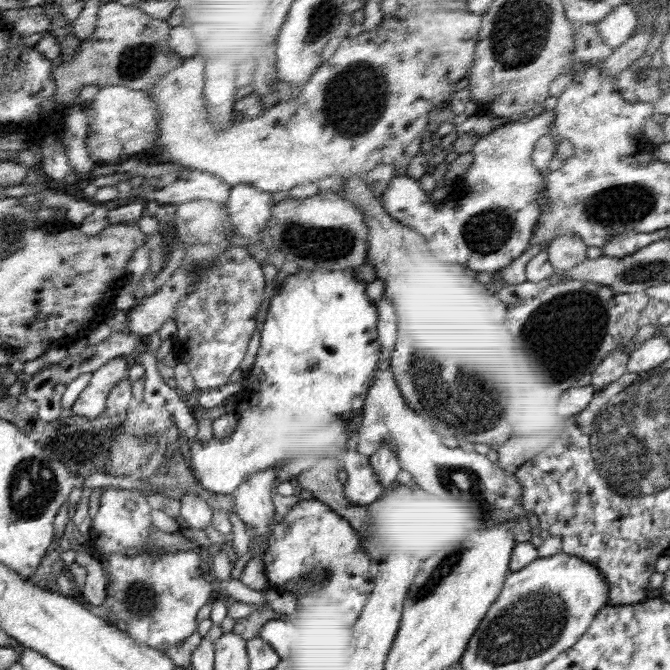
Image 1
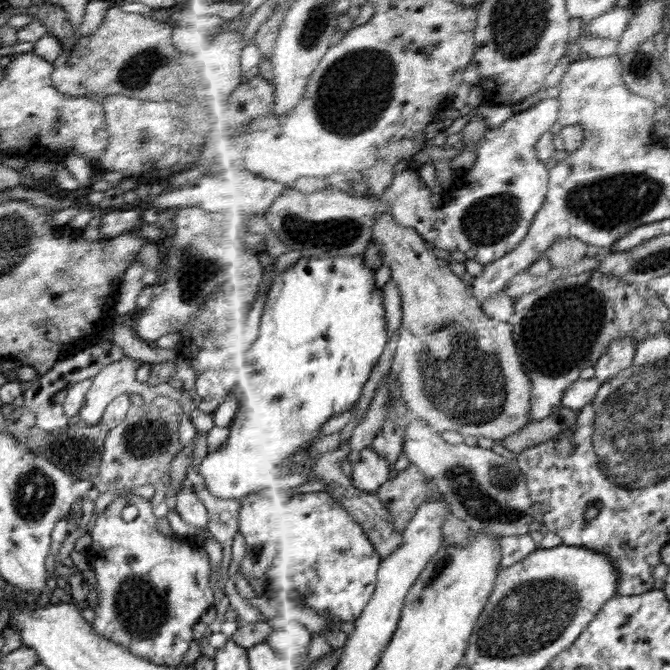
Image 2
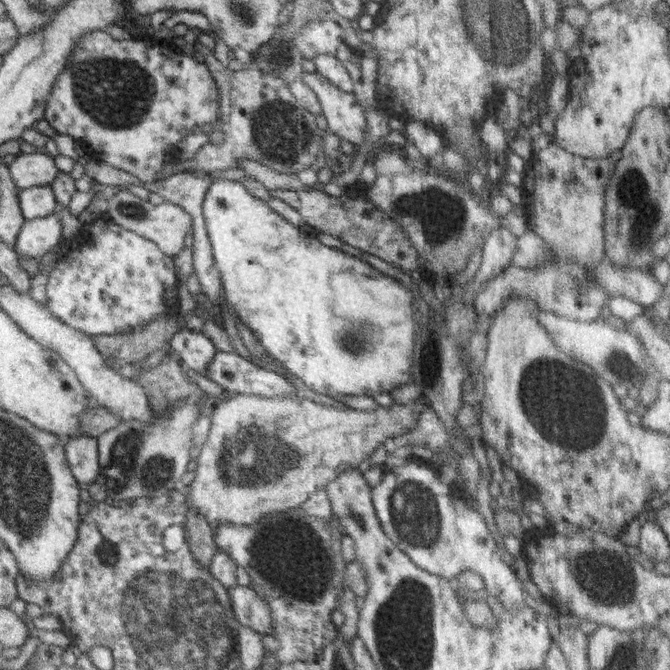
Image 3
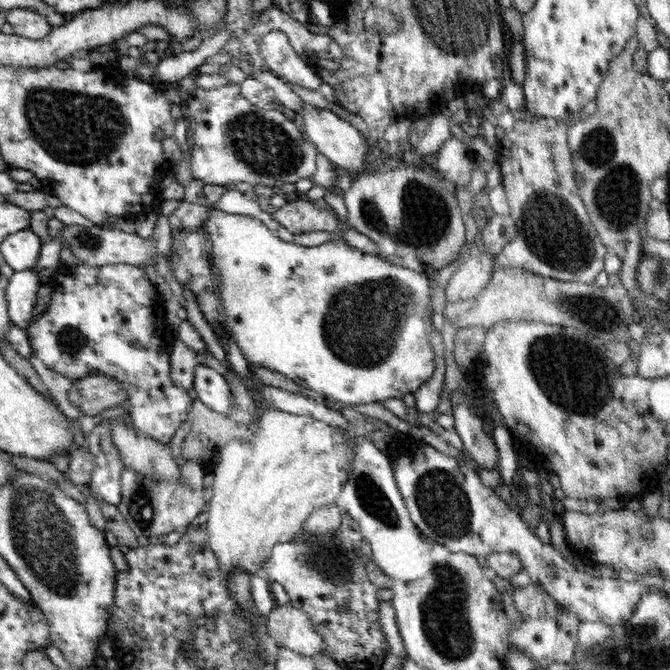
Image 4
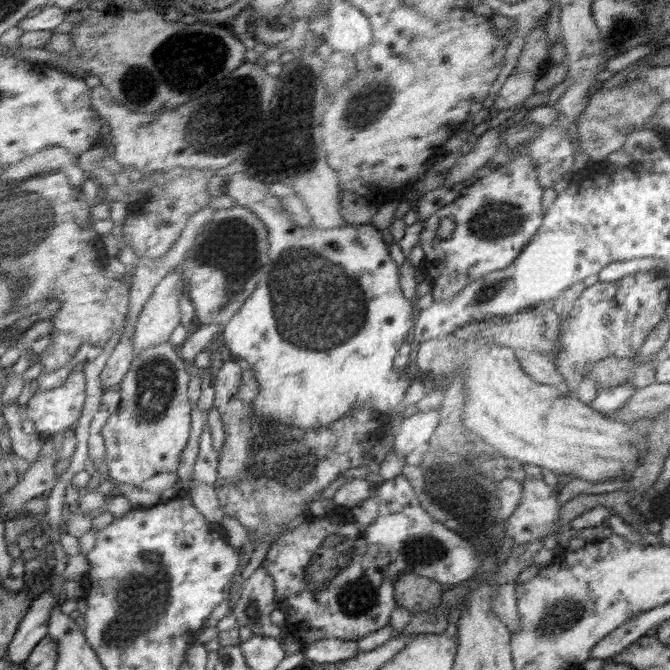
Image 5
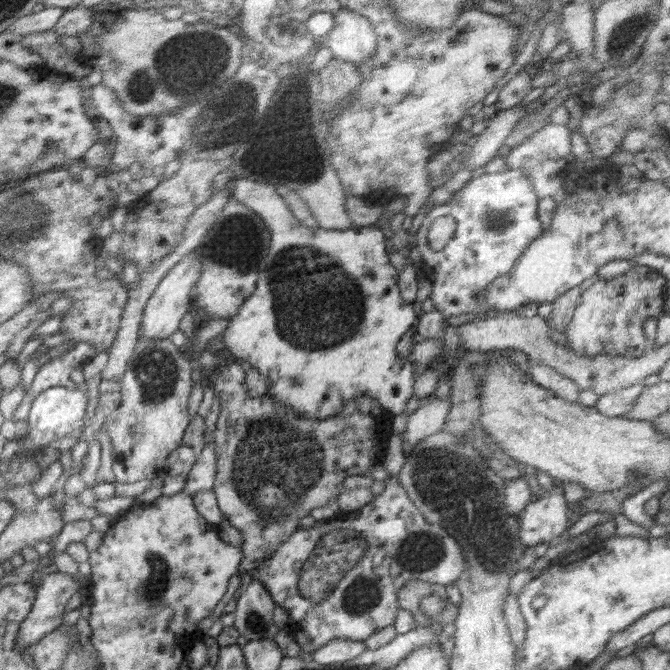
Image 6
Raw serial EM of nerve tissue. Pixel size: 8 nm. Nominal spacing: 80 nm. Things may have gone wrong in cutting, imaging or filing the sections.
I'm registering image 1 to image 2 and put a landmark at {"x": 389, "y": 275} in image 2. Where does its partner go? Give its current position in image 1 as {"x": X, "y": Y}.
{"x": 390, "y": 282}

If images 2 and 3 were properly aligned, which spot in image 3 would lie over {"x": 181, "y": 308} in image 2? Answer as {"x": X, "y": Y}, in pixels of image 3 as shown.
{"x": 399, "y": 190}

